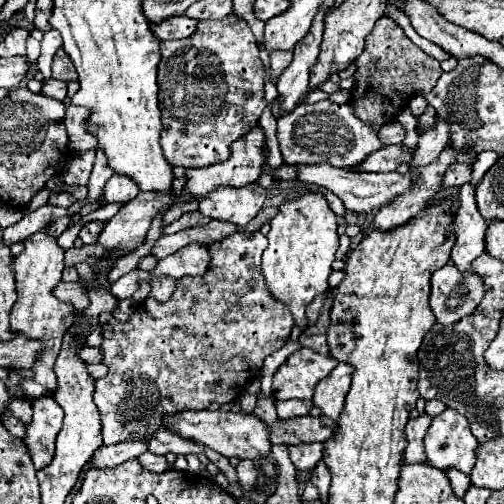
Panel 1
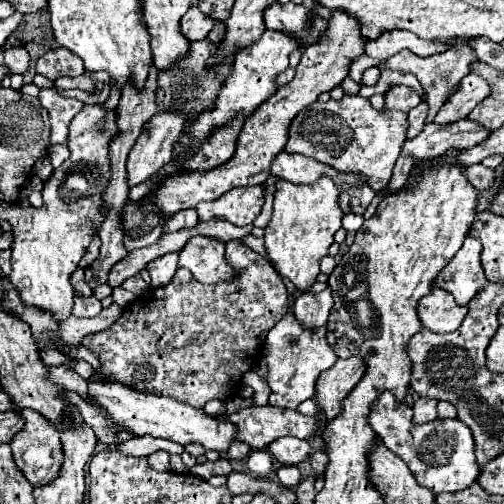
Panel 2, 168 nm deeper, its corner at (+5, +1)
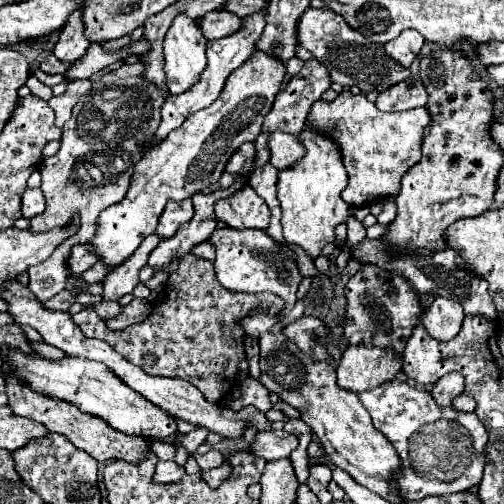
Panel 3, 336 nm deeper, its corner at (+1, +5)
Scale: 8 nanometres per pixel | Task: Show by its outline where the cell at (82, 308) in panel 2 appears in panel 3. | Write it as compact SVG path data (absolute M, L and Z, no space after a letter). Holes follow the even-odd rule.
M96 302L90 306L90 310L94 310L100 318L108 320L108 318L114 318L120 314L120 306L114 302L114 304L106 304L106 302Z

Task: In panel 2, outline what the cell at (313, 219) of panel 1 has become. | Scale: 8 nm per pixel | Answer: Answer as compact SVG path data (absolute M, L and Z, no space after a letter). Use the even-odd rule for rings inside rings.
M320 178L314 186L278 180L274 190L274 214L266 228L264 240L268 258L276 264L276 272L288 278L298 292L306 292L320 274L318 260L328 254L334 232L342 226L344 212L338 204L338 188L332 178Z

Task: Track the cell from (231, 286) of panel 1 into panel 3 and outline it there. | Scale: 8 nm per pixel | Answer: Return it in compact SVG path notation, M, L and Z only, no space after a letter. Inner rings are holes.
M194 254L180 260L178 270L172 272L165 285L166 298L156 302L152 314L146 316L142 324L132 324L130 328L114 332L108 330L104 320L90 310L78 312L74 322L88 338L108 342L118 354L140 366L146 374L190 380L206 400L218 402L230 394L238 378L238 364L246 360L246 332L240 320L250 316L254 308L278 316L284 308L282 298L274 294L230 292L218 284L212 264Z

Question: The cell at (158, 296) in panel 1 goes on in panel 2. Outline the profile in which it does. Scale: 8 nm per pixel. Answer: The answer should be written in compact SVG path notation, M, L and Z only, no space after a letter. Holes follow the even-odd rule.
M170 252L170 254L164 254L156 260L152 260L146 270L150 272L152 276L152 286L158 288L158 286L166 286L166 282L172 280L172 276L176 274L176 268L178 268L178 252Z

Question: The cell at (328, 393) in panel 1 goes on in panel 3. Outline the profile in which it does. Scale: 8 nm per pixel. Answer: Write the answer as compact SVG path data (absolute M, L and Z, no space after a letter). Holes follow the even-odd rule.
M348 346L336 368L338 386L354 394L368 392L386 380L396 378L402 368L402 360L394 356L392 350Z

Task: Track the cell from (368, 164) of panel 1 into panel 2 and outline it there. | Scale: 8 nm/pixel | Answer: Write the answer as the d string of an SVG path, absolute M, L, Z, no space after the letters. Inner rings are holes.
M462 118L456 120L452 124L436 124L430 122L426 124L426 128L422 130L422 134L414 140L406 140L402 150L414 156L416 160L422 158L436 158L442 152L446 152L446 148L474 148L478 144L482 144L486 138L490 136L490 130L486 130L484 126Z

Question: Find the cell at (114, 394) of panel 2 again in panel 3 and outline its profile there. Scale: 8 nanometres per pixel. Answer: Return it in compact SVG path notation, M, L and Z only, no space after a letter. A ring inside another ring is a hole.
M10 352L10 362L6 368L14 370L32 390L52 398L68 400L82 412L106 420L114 430L120 430L124 434L166 440L168 436L174 436L178 432L176 418L170 416L170 412L158 408L156 404L150 404L150 400L146 400L144 396L138 396L138 392L128 388L122 380L118 380L118 376L114 376L114 372L110 372L100 362L82 358L64 358L62 362L50 362L38 354L26 356L22 352Z

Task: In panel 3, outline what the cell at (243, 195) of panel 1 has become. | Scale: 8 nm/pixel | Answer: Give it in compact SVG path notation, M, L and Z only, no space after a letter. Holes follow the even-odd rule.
M240 188L234 196L218 200L214 204L216 218L226 222L230 228L260 228L266 230L270 222L270 210L266 202L250 188Z

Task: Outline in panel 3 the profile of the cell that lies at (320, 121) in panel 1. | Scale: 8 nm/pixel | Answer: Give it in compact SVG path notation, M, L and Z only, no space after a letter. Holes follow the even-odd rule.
M344 90L334 102L314 102L306 126L326 134L340 146L344 168L348 172L348 186L342 192L342 200L352 208L358 208L378 200L380 196L398 194L404 172L420 160L420 138L428 122L430 114L426 108L384 114L364 94L352 94Z

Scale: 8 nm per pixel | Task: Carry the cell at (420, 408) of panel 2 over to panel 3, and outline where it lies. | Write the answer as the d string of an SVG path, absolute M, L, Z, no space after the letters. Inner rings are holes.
M452 372L452 374L448 374L448 376L442 376L436 384L434 384L434 388L432 388L432 396L434 396L434 402L438 404L438 406L442 406L442 408L446 408L446 406L450 406L450 402L458 396L458 394L462 394L462 390L464 390L464 378L458 374L458 372Z

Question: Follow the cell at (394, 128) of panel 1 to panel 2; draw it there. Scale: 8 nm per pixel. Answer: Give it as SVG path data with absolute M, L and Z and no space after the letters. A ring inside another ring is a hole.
M458 42L458 44L450 46L446 52L436 54L436 56L430 56L430 58L420 58L420 56L412 54L410 50L402 50L402 52L394 54L392 58L384 60L384 62L380 64L380 70L390 68L390 70L410 72L410 74L414 74L414 76L420 80L422 88L426 88L426 94L428 94L428 106L430 106L430 110L428 110L428 122L430 122L430 120L434 120L434 116L436 116L438 110L442 108L442 104L444 104L448 92L450 92L466 74L470 74L470 64L472 64L472 62L478 62L474 50L472 50L466 42Z

